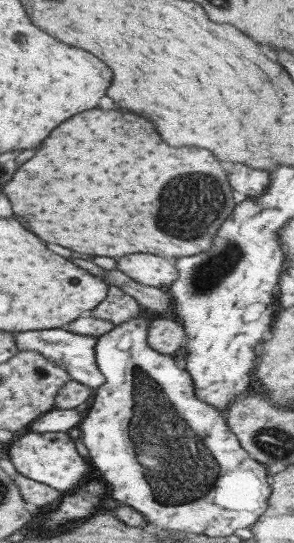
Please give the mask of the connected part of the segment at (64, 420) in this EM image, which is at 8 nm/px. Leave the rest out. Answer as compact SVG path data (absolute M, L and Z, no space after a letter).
M75 408L68 410L51 409L42 413L36 420L28 425L26 432L47 433L47 432L66 432L76 428L83 417L82 411Z

